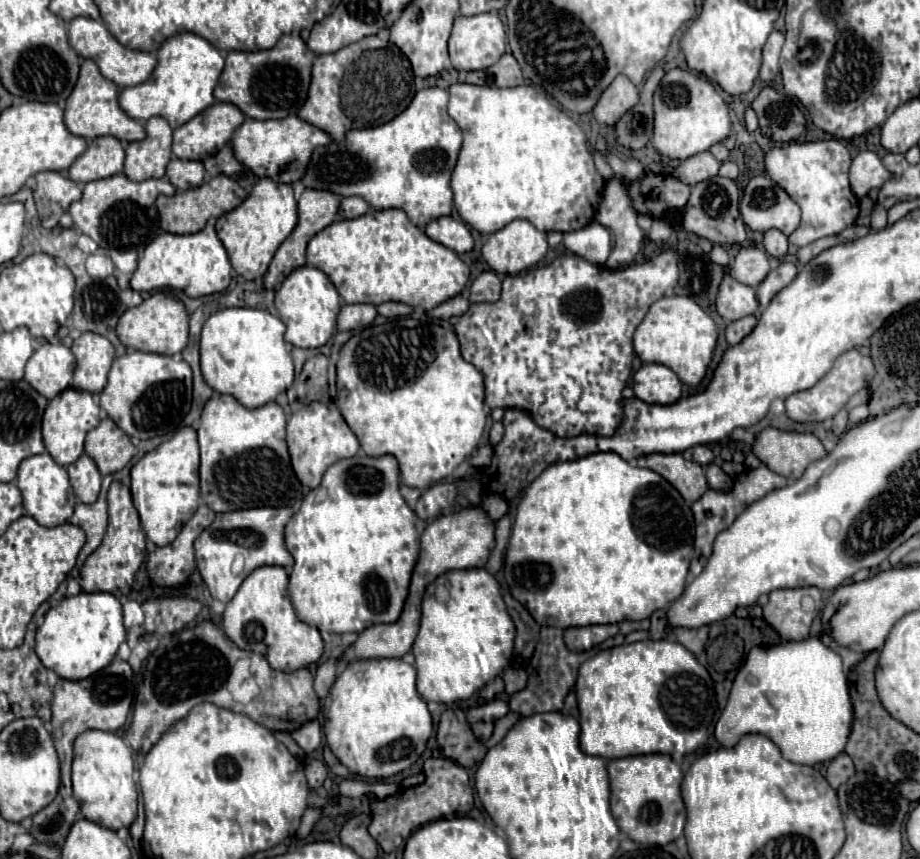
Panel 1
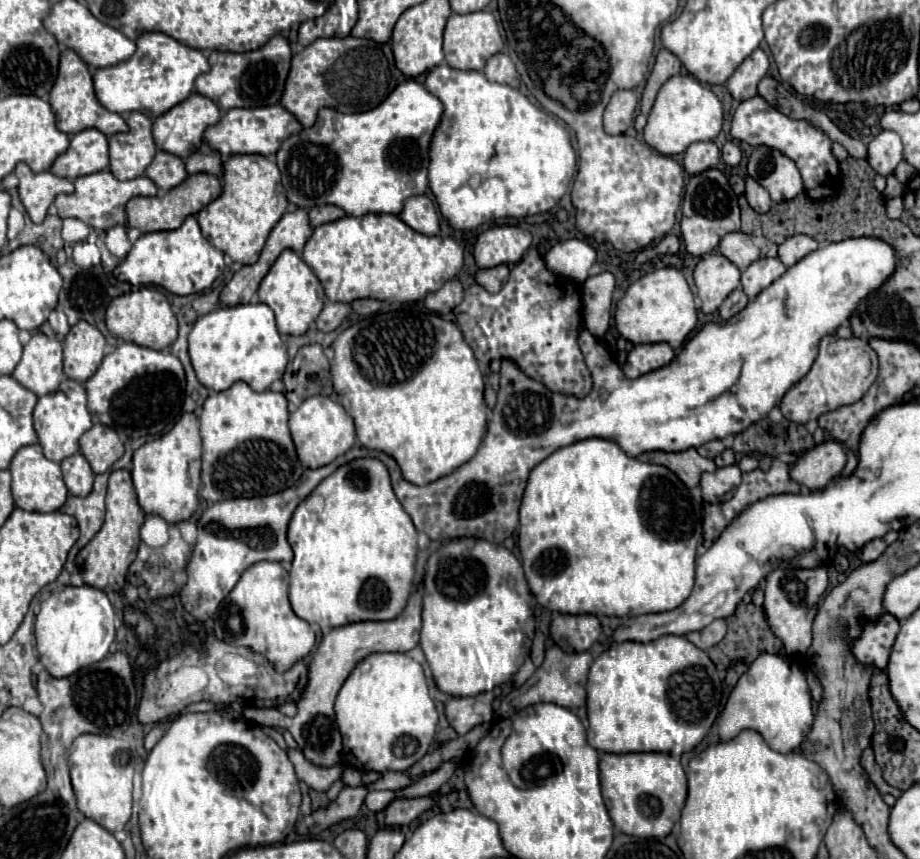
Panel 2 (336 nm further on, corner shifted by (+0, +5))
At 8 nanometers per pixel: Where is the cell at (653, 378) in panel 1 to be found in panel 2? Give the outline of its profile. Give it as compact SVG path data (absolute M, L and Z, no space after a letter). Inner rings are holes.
M665 342L663 344L641 344L629 352L623 372L627 378L637 378L637 376L643 376L645 372L657 370L669 364L671 360L675 360L675 350L669 344Z

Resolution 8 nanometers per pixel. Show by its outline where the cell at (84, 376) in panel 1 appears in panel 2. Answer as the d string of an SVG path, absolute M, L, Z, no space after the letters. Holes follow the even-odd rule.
M79 320L63 340L65 376L75 382L89 380L105 356L105 344L105 336L95 326Z

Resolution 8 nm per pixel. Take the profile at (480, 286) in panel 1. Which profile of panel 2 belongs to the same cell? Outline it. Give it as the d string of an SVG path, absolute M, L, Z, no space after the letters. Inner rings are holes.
M505 264L487 270L477 270L475 274L477 284L481 284L487 292L499 292L505 286L507 278L509 278L509 268Z

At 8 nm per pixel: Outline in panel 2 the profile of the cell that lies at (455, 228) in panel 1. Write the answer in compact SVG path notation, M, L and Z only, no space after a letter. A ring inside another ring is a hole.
M413 196L405 202L399 218L409 224L413 230L425 236L439 234L439 212L435 202L429 196Z

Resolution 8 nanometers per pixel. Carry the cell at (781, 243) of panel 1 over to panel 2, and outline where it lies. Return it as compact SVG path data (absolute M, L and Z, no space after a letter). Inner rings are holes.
M745 178L747 180L747 188L745 188L745 196L747 196L747 200L749 200L749 206L755 210L755 212L759 212L759 214L765 214L765 212L769 212L769 208L773 206L773 200L769 198L769 194L767 194L767 190L765 188L761 188L753 178Z

